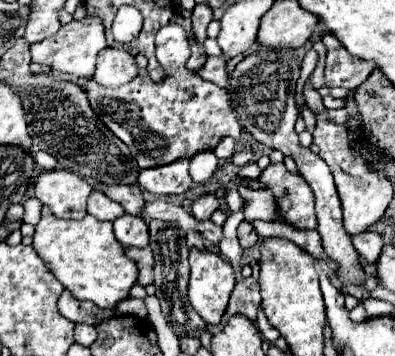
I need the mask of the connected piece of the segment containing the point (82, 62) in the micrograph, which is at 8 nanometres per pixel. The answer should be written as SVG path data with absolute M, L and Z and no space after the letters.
M85 16L79 22L73 20L65 26L61 26L61 30L55 36L33 44L31 54L33 54L33 62L47 64L47 66L51 66L53 72L73 74L73 76L79 76L79 78L91 78L95 74L95 58L105 46L107 46L105 26L101 24L101 18Z

